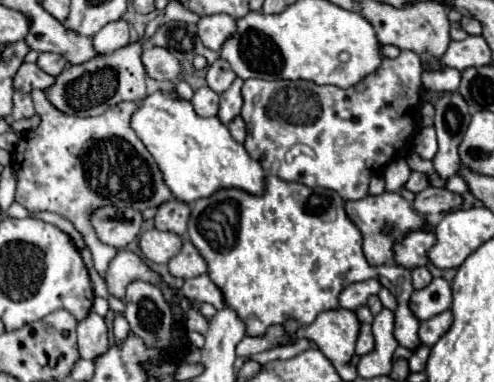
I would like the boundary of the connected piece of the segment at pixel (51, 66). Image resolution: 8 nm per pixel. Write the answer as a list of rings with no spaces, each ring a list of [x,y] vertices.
[[[46,52],[46,54],[40,54],[38,62],[36,62],[46,74],[52,74],[52,76],[58,76],[64,66],[66,66],[66,58],[62,54],[54,54],[54,52]]]

